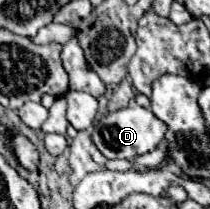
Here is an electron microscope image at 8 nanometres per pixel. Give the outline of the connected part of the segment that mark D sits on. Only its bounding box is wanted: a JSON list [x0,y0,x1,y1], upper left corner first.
[93,105,167,159]

